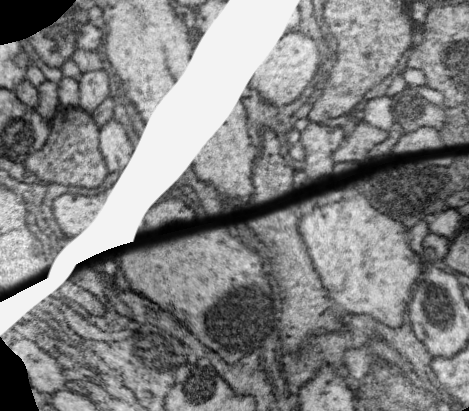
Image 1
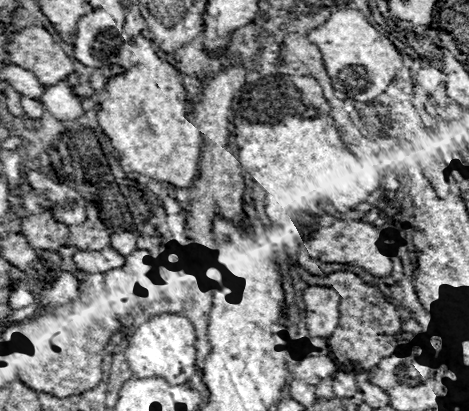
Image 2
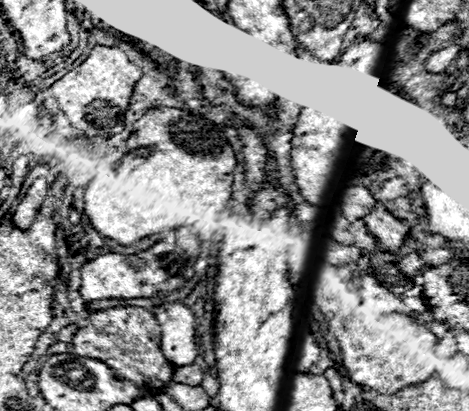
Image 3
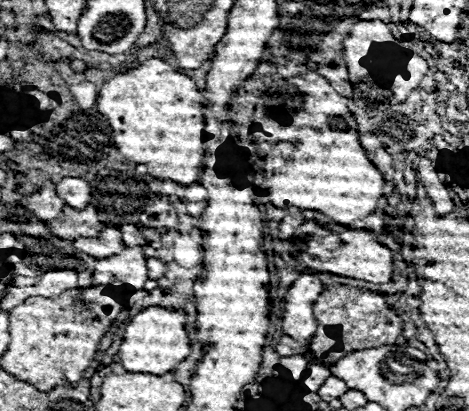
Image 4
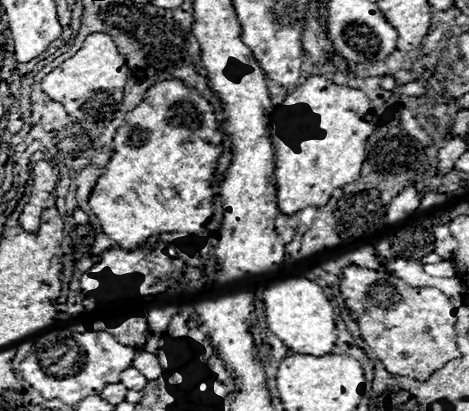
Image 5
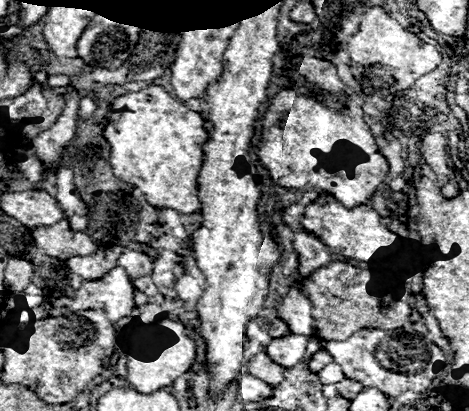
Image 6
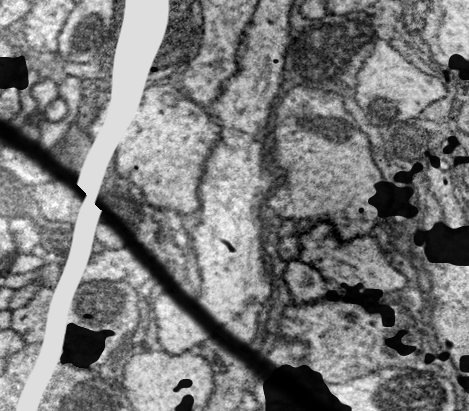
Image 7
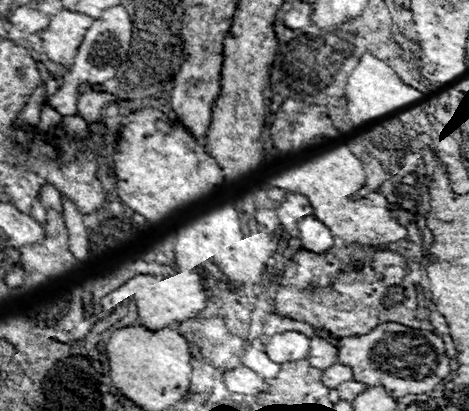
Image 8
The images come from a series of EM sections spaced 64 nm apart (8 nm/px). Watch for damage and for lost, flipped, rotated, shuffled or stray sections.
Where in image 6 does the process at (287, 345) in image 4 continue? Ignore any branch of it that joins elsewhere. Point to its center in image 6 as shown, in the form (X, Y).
(277, 329)

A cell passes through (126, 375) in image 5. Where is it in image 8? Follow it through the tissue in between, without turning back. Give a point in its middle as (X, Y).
(339, 373)

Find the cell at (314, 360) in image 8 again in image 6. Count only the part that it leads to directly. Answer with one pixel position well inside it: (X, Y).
(321, 358)

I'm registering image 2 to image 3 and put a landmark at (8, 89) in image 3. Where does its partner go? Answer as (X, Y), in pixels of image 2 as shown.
(448, 60)

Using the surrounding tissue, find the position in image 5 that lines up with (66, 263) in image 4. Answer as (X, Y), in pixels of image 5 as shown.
(395, 246)

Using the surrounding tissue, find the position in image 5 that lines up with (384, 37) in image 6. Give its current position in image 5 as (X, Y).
(91, 67)

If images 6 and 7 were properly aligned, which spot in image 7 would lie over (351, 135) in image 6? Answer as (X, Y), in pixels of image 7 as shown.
(354, 165)

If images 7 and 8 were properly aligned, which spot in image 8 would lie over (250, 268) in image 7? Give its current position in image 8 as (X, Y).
(228, 237)

